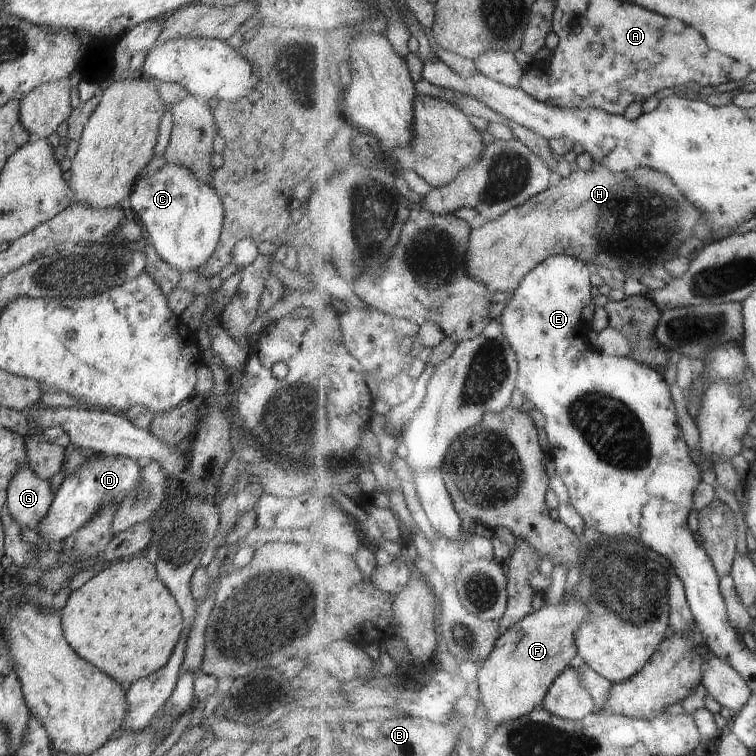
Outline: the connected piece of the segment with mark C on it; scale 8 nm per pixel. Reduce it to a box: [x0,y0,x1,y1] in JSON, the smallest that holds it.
[126,164,224,272]

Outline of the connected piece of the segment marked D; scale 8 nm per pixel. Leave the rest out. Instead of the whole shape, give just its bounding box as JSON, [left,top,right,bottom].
[34,455,141,551]

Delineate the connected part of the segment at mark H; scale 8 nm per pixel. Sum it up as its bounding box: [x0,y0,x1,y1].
[468,162,701,293]

